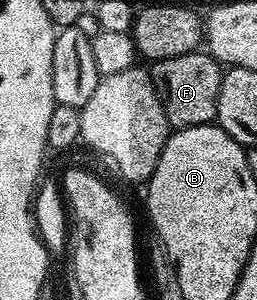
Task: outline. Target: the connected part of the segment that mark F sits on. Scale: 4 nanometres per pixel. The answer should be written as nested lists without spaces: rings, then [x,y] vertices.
[[[201,49],[188,51],[179,57],[158,59],[152,64],[153,87],[157,90],[170,128],[198,127],[216,120],[222,74],[222,64]]]

